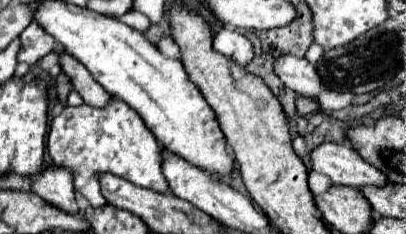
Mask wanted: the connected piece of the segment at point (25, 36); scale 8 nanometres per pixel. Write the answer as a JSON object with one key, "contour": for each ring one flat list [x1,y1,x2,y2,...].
{"contour":[[33,22,19,34,19,42,21,42,21,48,19,48,17,60,27,64,35,64,45,54,49,54,55,46,55,40,49,34,45,34,39,24,33,24]]}

